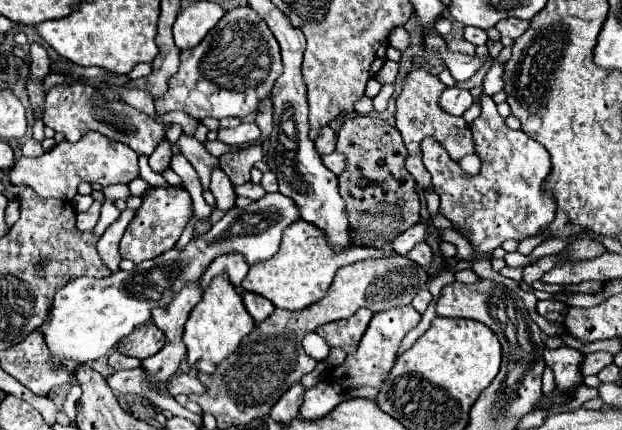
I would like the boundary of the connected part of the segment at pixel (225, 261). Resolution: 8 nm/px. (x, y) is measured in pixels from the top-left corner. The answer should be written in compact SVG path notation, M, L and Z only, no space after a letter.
M239 252L221 254L221 256L217 256L217 260L213 260L213 262L209 264L209 268L205 270L205 274L203 274L203 278L201 278L201 286L207 288L209 282L213 280L213 276L217 276L217 274L221 274L221 272L227 272L227 274L229 274L229 280L233 282L233 286L239 288L239 284L241 284L241 280L245 278L247 270L249 270L249 264L247 264L247 260L245 260L243 254L239 254Z

